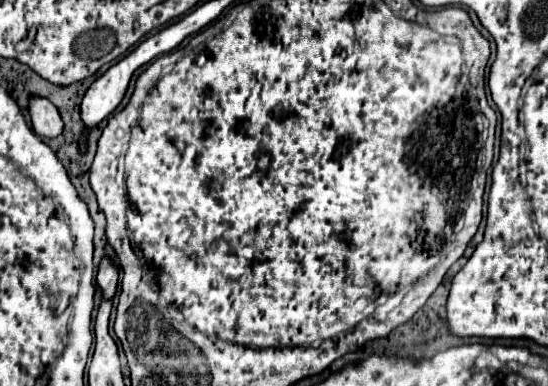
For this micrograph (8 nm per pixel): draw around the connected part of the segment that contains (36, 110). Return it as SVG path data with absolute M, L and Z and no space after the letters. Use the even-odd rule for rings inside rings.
M31 99L29 103L31 125L41 137L57 137L63 129L57 107L49 99Z

